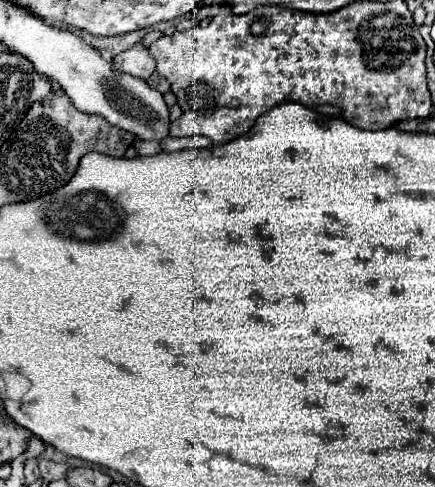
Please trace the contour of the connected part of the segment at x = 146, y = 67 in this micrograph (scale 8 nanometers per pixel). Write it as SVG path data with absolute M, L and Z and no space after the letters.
M136 43L134 47L114 57L114 67L128 75L148 79L154 73L154 57L150 55L148 47L144 47L142 43Z

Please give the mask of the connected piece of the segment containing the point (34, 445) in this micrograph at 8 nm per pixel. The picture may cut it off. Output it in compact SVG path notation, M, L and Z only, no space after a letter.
M32 437L28 442L28 447L24 453L26 459L37 458L44 451L45 447L46 445L43 441L36 437Z

